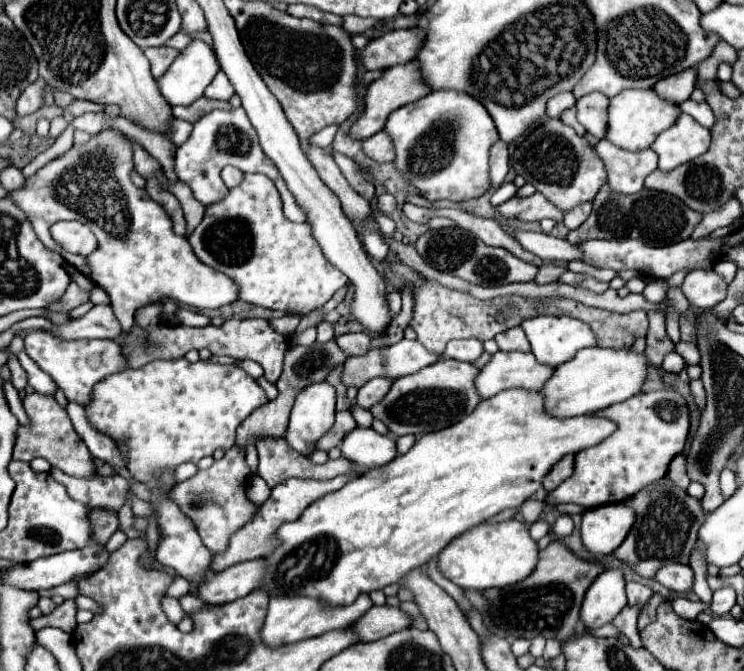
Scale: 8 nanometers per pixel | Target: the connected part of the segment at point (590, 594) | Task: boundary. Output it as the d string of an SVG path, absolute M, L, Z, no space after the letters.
M611 568L595 578L589 586L583 606L581 606L581 622L587 630L595 630L613 618L627 606L625 596L625 576L621 570Z

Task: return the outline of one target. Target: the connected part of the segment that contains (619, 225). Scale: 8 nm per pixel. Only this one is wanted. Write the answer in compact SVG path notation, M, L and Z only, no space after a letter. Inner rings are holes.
M607 184L607 186L601 186L599 194L595 196L593 212L589 220L577 230L569 232L565 240L569 240L571 244L581 244L591 238L627 238L629 236L629 238L641 240L645 234L645 244L667 246L667 244L677 244L681 240L687 240L693 228L699 224L701 216L703 214L697 214L673 194L647 190L647 188L637 194L613 194L613 190L609 190L609 184ZM611 214L613 214L613 226L611 226Z

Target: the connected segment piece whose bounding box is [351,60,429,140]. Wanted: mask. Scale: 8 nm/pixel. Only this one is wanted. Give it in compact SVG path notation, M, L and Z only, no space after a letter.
M411 60L409 64L403 64L403 66L393 66L389 68L379 80L375 80L369 88L367 88L367 94L365 94L365 112L361 114L361 118L351 126L351 136L357 138L357 140L365 140L373 134L377 134L379 130L383 130L385 122L387 122L387 116L409 104L409 102L415 102L423 96L429 94L429 86L425 84L423 80L423 74L421 74L421 68L419 68L419 62L417 60Z

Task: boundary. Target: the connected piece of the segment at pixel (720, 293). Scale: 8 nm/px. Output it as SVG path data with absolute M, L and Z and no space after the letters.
M693 270L687 274L681 290L693 308L709 310L725 298L727 284L715 270Z

